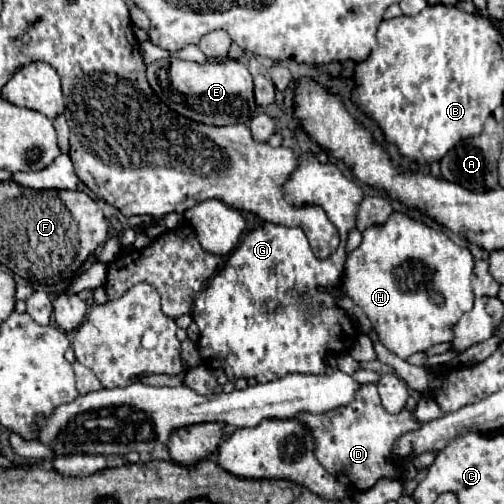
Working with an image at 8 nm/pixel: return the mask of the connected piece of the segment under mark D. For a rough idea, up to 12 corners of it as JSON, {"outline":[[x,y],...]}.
{"outline":[[374,383],[348,405],[300,413],[320,465],[366,491],[392,465],[396,437],[420,427],[380,403]]}

